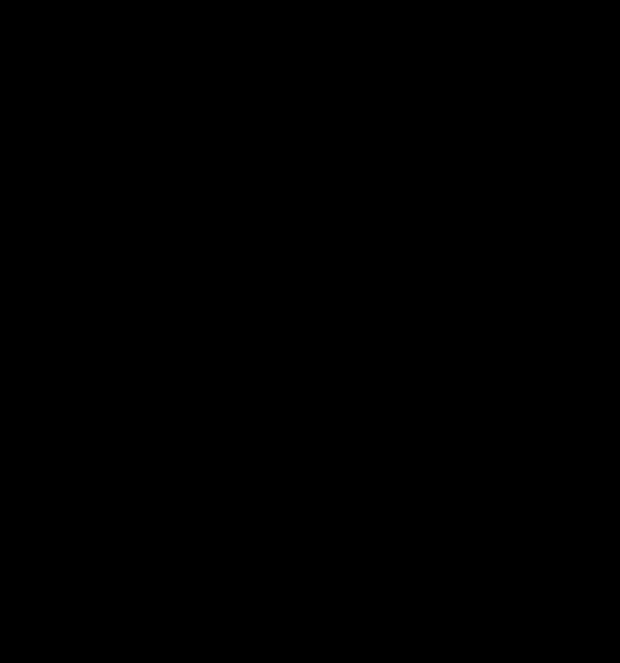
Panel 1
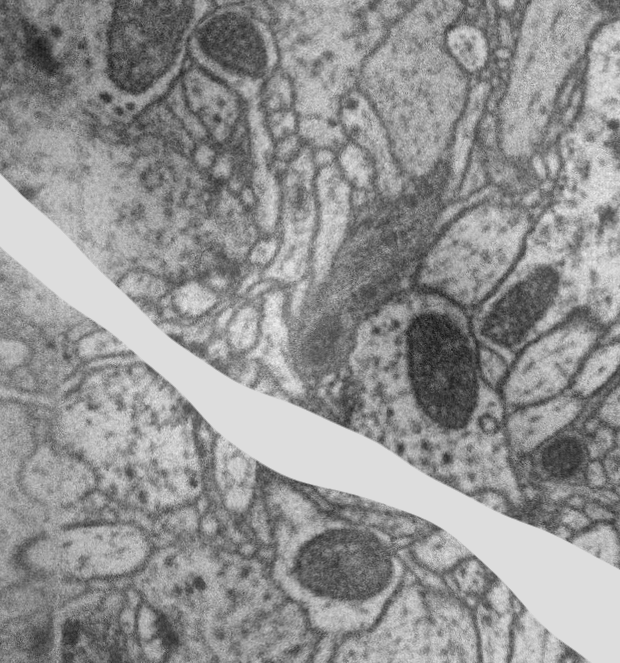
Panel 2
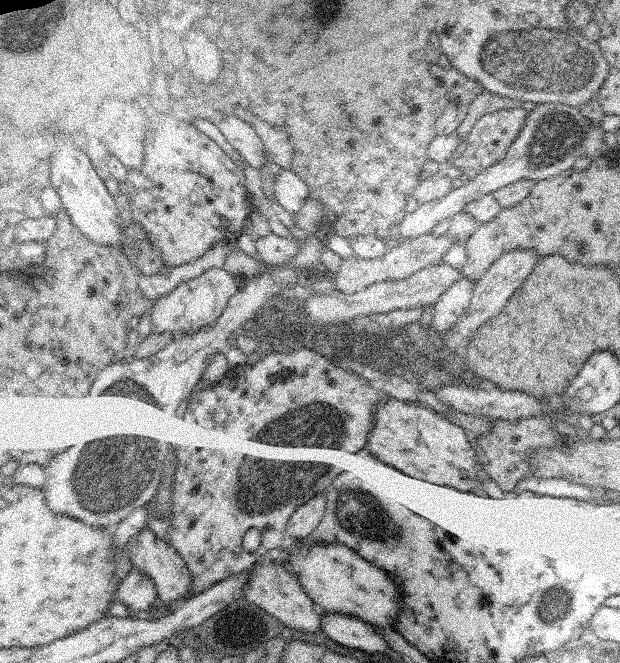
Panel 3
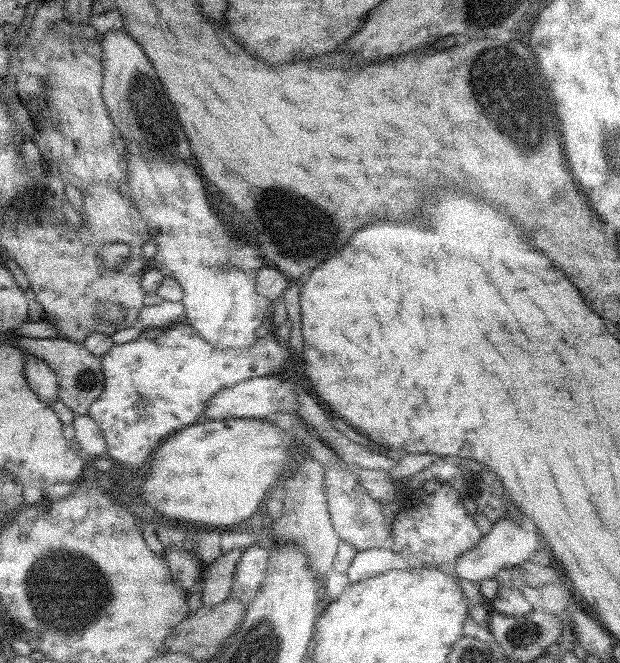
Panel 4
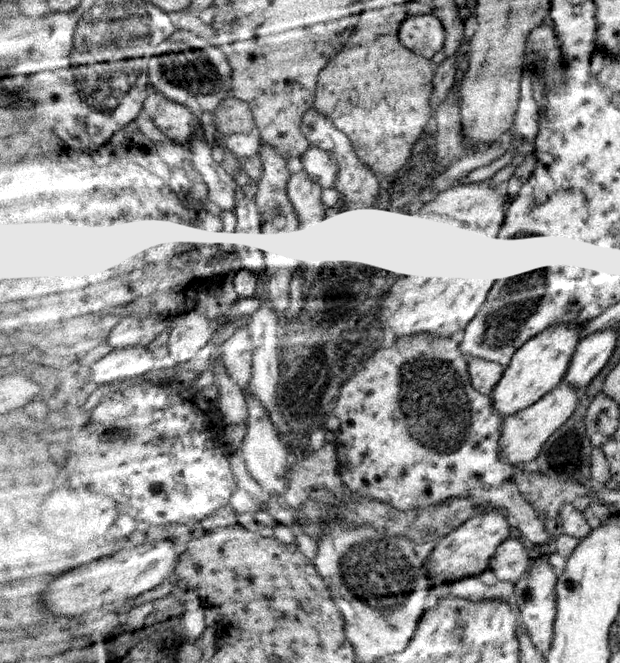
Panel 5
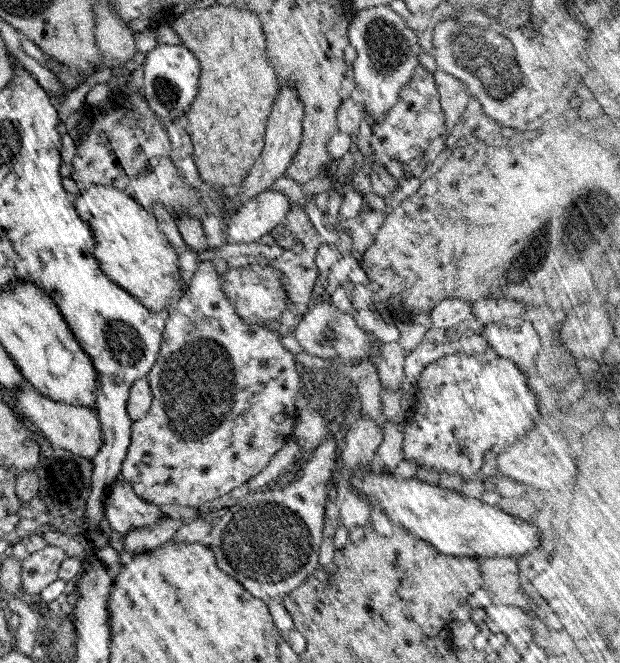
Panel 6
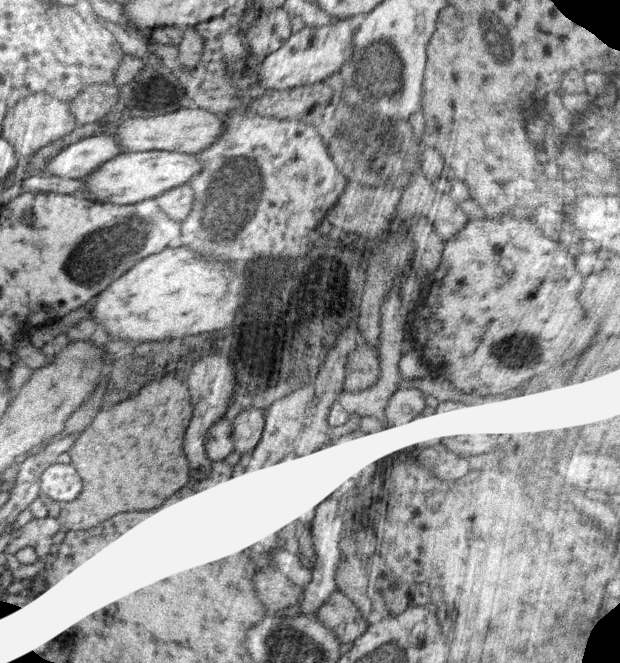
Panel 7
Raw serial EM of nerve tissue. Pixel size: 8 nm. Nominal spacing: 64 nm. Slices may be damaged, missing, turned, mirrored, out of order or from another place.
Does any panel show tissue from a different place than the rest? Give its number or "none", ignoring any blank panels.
4

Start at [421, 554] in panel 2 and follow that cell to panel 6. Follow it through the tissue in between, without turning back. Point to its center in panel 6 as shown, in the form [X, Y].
[124, 514]

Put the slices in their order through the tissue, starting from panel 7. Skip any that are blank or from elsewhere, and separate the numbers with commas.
7, 5, 2, 3, 6

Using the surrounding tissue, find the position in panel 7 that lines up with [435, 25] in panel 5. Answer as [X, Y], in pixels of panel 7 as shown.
[45, 480]

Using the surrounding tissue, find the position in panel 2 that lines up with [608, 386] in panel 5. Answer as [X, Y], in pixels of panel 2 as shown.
[606, 403]

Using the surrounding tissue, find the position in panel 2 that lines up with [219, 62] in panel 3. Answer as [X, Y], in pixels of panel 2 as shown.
[17, 336]

